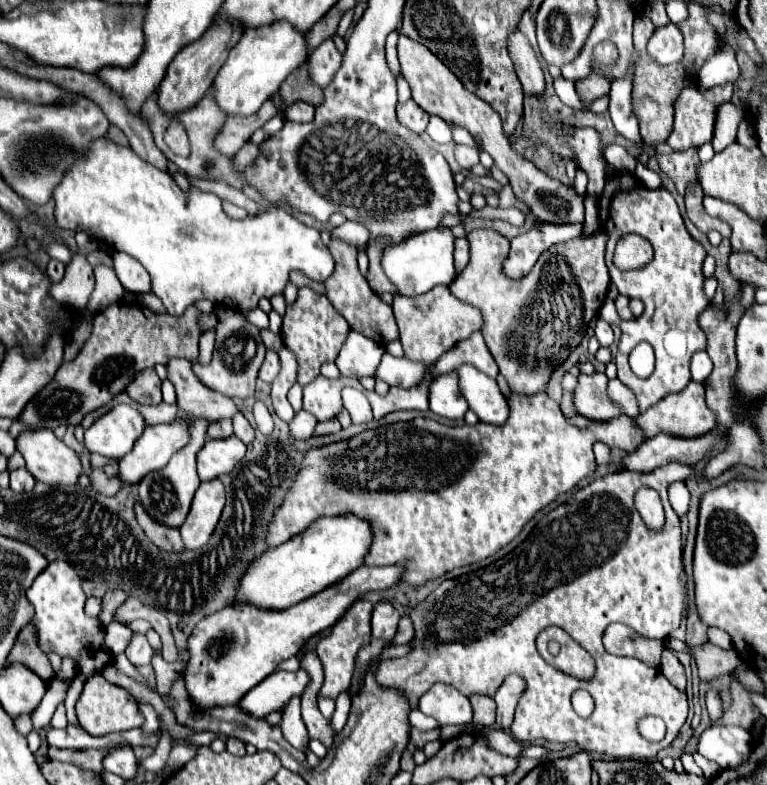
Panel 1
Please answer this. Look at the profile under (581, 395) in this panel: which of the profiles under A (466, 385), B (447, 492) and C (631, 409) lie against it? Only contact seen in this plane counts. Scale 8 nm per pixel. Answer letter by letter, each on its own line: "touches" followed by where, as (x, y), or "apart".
A: apart
B: touches (606, 420)
C: touches (613, 400)

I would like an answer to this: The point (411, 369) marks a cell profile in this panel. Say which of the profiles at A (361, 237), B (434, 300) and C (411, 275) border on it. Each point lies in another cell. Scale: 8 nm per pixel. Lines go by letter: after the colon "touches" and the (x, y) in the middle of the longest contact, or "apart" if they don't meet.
A: apart
B: touches (416, 361)
C: apart

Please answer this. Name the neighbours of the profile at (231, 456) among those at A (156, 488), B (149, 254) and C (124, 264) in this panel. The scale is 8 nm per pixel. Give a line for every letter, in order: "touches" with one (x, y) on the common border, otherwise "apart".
A: touches (196, 460)
B: apart
C: apart

